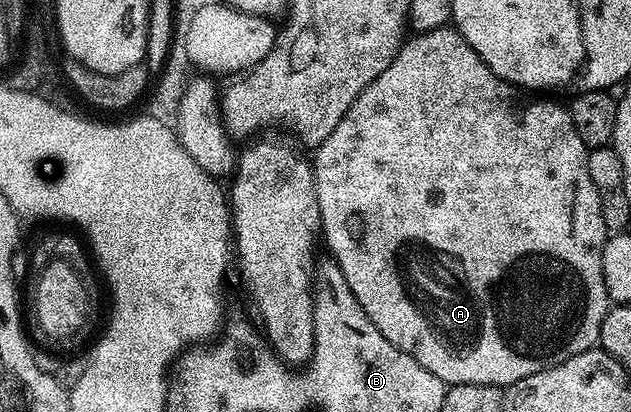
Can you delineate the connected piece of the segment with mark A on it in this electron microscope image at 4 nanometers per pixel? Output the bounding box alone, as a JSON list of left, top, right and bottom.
[311,27,611,387]

